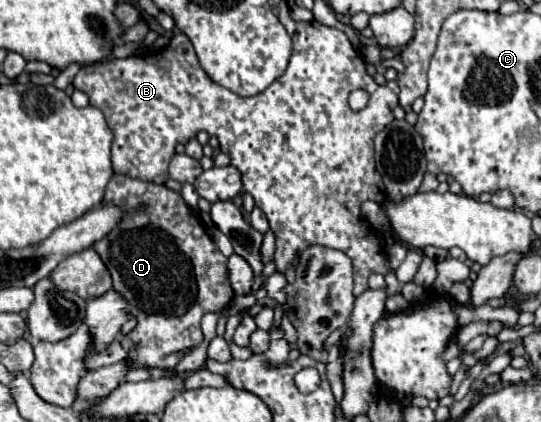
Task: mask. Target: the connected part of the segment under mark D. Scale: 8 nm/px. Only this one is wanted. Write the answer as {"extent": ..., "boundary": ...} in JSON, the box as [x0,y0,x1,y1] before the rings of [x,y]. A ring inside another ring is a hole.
{"extent":[95,174,235,368],"boundary":[[[115,174],[107,184],[105,202],[107,200],[115,200],[115,204],[123,204],[123,208],[131,208],[131,204],[139,204],[139,200],[147,204],[147,212],[131,212],[131,216],[127,216],[127,220],[111,232],[111,236],[105,236],[99,244],[95,244],[95,250],[113,276],[113,290],[123,294],[123,298],[131,304],[133,316],[137,318],[137,328],[123,338],[123,348],[129,352],[127,360],[135,366],[147,364],[151,368],[173,368],[189,350],[203,342],[203,314],[225,310],[235,296],[227,280],[227,258],[219,252],[197,214],[185,204],[181,194],[165,186]]]}

